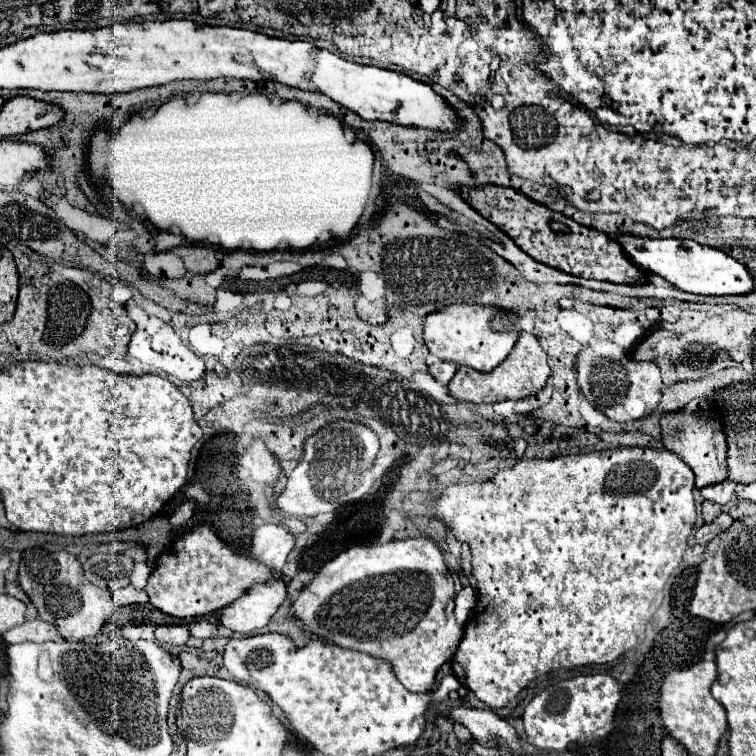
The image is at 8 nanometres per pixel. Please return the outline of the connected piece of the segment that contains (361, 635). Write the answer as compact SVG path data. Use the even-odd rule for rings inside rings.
M429 538L391 540L385 544L355 544L329 560L315 578L301 588L291 608L305 628L343 648L367 652L393 662L401 684L411 692L429 692L439 668L455 654L463 636L453 614L455 588L441 550Z

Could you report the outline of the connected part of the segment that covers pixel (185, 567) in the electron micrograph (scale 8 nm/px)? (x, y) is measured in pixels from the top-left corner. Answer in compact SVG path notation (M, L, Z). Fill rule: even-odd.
M197 526L183 538L175 540L159 556L159 566L151 574L145 592L149 594L149 602L161 612L175 618L197 618L231 604L251 584L265 582L269 578L271 572L265 570L261 562L235 554L209 526Z

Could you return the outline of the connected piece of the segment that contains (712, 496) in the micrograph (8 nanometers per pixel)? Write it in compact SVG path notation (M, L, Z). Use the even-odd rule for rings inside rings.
M723 480L719 484L711 484L701 488L701 496L709 502L717 502L721 506L727 506L731 502L731 498L735 496L735 482L733 480Z

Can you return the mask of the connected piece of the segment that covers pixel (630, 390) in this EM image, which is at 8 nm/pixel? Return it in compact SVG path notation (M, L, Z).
M611 340L591 344L577 358L577 384L583 396L615 422L647 418L661 402L661 372L653 362L635 362Z

